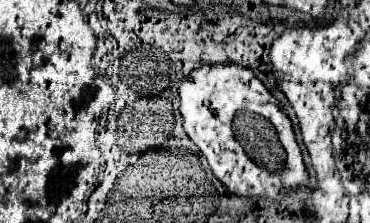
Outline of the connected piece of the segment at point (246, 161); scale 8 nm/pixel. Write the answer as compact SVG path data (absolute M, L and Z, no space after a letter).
M238 63L202 65L200 69L190 71L190 75L182 79L178 95L184 131L198 145L202 155L208 159L210 169L226 185L228 191L250 197L266 195L272 199L278 193L284 193L284 187L290 187L290 183L298 183L298 177L306 177L302 153L294 139L288 115L282 113L280 103L272 97L272 93L252 73L250 67Z

